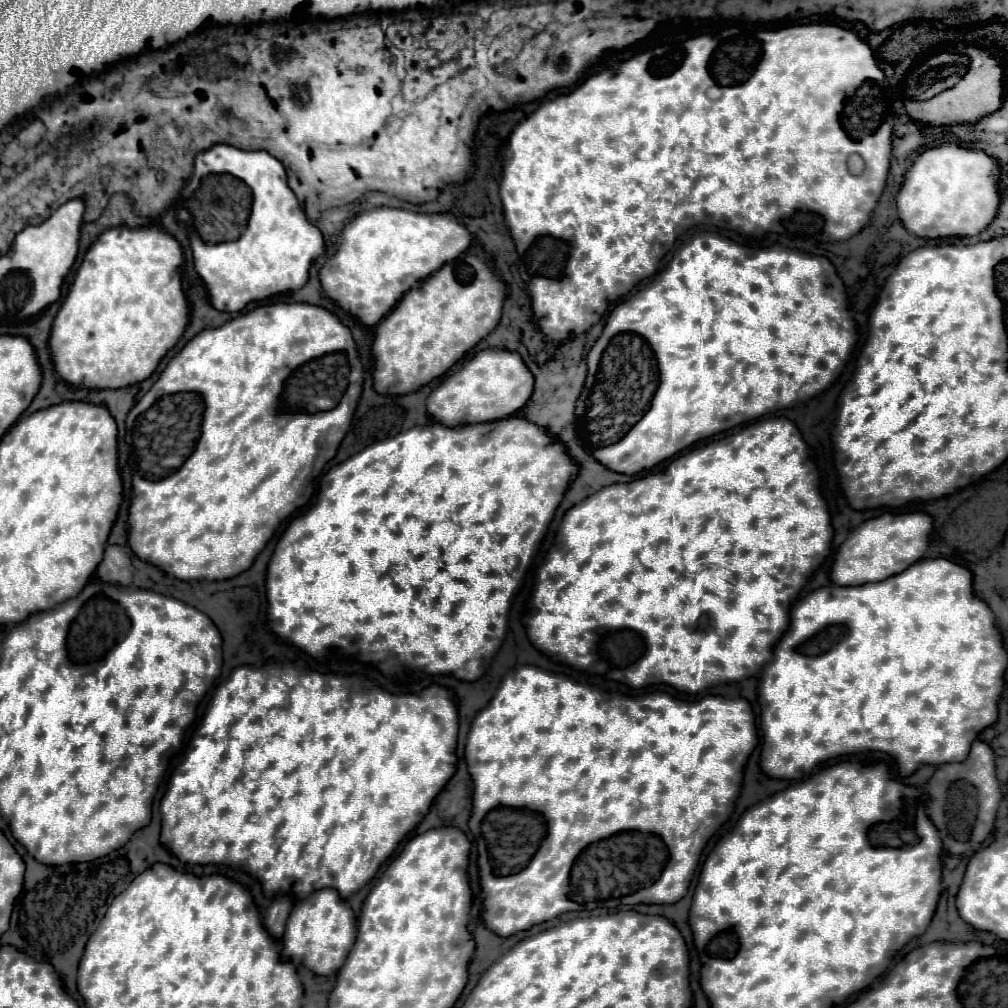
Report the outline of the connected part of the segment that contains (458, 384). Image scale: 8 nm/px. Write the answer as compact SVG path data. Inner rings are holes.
M485 348L429 394L427 412L445 426L501 420L525 406L533 394L533 384L535 378L519 354L501 348Z

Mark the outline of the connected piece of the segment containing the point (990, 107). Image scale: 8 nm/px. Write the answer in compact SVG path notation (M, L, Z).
M973 50L971 52L971 68L967 74L949 90L937 94L931 100L921 102L907 102L907 114L921 124L945 126L945 124L969 124L977 122L979 118L995 112L1003 104L1003 68L987 50Z

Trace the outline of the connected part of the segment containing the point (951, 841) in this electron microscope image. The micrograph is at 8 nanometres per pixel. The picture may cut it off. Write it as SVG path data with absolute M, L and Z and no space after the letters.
M975 740L969 758L959 764L943 764L935 772L935 778L931 778L931 782L927 784L927 790L931 794L927 814L941 832L945 852L949 852L951 856L971 856L991 834L1001 800L1001 788L995 774L995 754L991 746L983 740Z

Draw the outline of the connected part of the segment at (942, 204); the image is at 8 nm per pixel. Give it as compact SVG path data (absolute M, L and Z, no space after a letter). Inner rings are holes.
M941 144L937 148L925 150L905 174L905 182L897 194L897 210L905 228L923 238L947 238L947 236L975 236L995 218L1001 202L999 182L997 182L999 164L993 156L983 150L963 148L959 144Z

